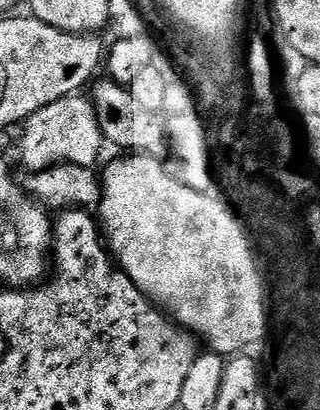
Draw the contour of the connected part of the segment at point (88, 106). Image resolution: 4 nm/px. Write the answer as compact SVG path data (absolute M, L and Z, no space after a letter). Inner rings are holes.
M70 94L67 98L53 104L45 104L27 121L22 123L23 139L19 142L19 154L23 157L23 166L30 172L52 170L54 166L94 167L99 153L105 147L103 129L99 127L95 103L90 97Z

